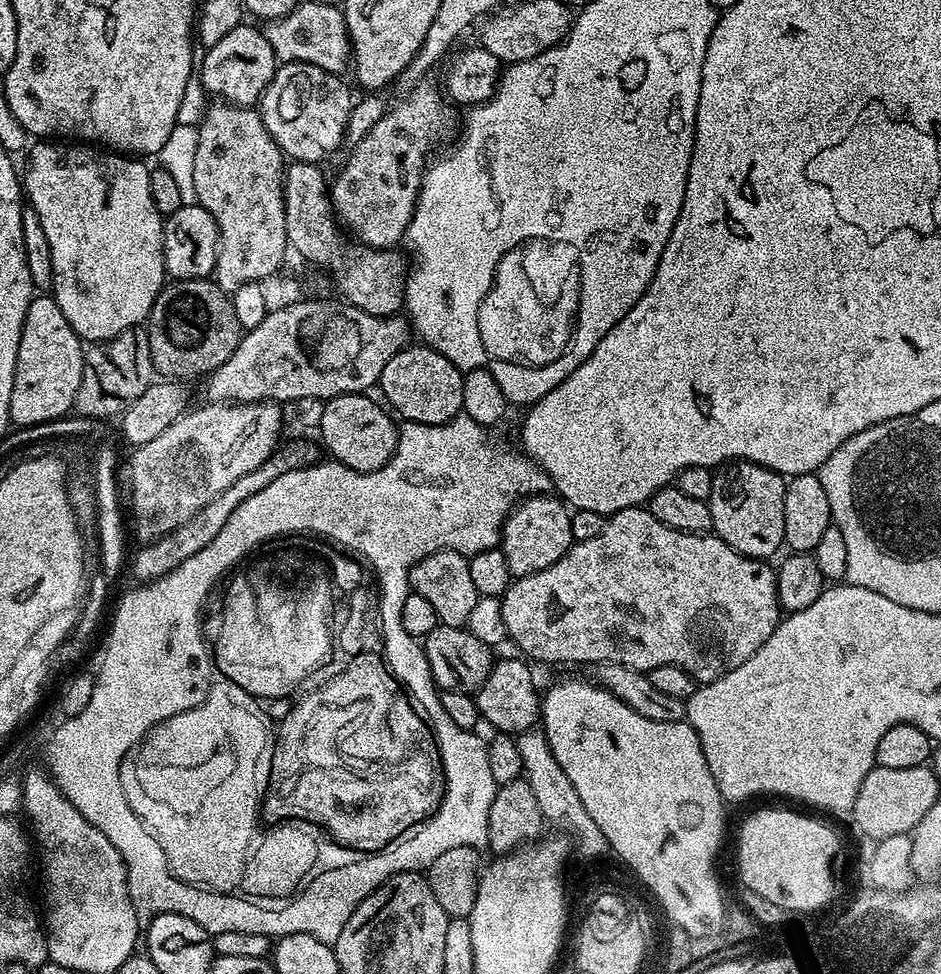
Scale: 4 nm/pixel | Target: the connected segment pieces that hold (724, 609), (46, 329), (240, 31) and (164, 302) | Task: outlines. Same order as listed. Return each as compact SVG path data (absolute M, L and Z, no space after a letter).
M647 507L627 508L611 513L605 519L602 530L594 534L594 538L573 543L568 553L554 566L550 566L541 572L535 572L529 576L521 576L513 579L500 597L500 613L504 630L509 641L513 640L521 648L523 655L529 661L541 660L544 664L621 664L627 668L633 668L647 674L651 668L666 666L678 666L686 670L686 674L693 676L697 682L717 680L730 670L742 666L746 658L750 658L774 634L776 627L782 619L782 609L776 600L776 569L771 563L756 560L752 556L744 556L738 550L734 550L720 536L715 534L701 534L698 532L679 532L654 518L648 513Z
M51 294L33 295L26 310L26 322L22 322L22 338L18 342L18 358L14 366L14 390L10 394L10 421L16 426L45 424L51 420L67 417L73 411L76 395L86 370L84 354L86 348L80 335L66 322L66 314Z
M242 22L222 42L203 53L204 61L198 64L198 80L212 96L218 96L223 103L238 107L252 108L259 105L260 96L274 78L278 61L270 46L267 35L256 28L251 28L248 22Z
M208 278L169 279L154 302L146 331L153 369L161 377L177 382L188 382L191 376L207 377L234 354L242 335L231 295Z

